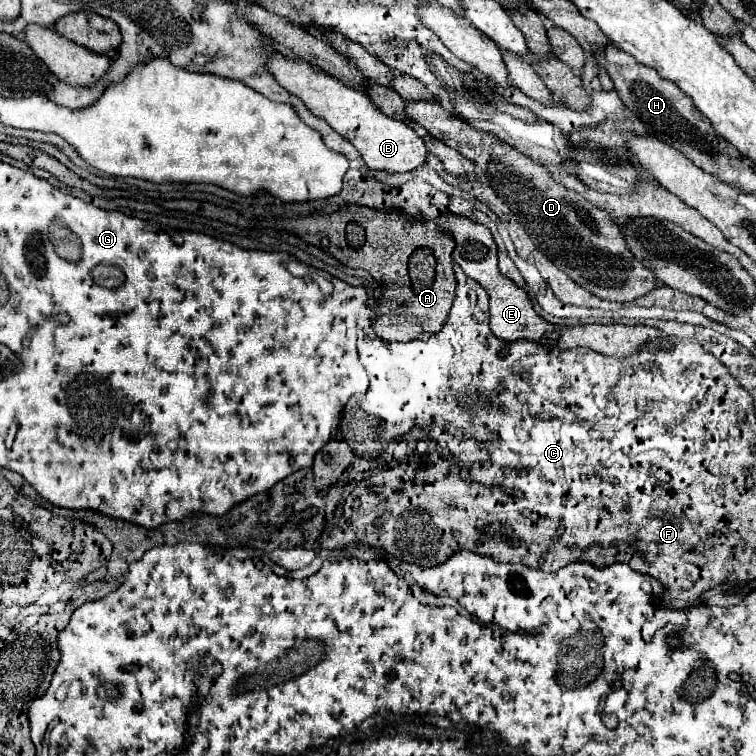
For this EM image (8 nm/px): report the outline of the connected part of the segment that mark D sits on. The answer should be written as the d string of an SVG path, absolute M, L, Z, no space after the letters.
M409 100L405 114L421 124L431 136L473 160L477 170L491 178L491 188L519 218L535 246L587 292L603 300L631 302L657 286L657 278L627 250L617 222L607 212L587 202L581 194L559 184L531 158L503 144L495 136L473 128L463 118L451 114L439 100Z

